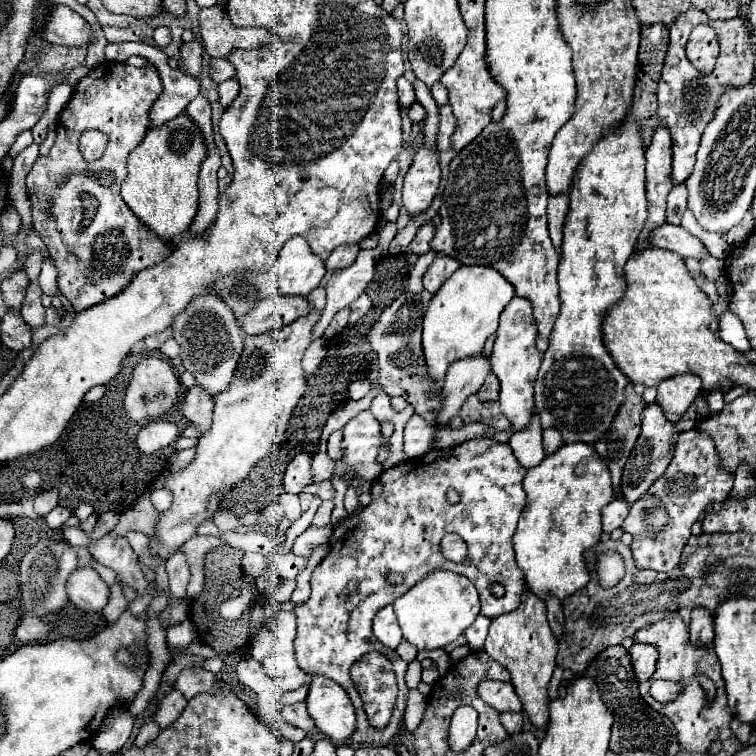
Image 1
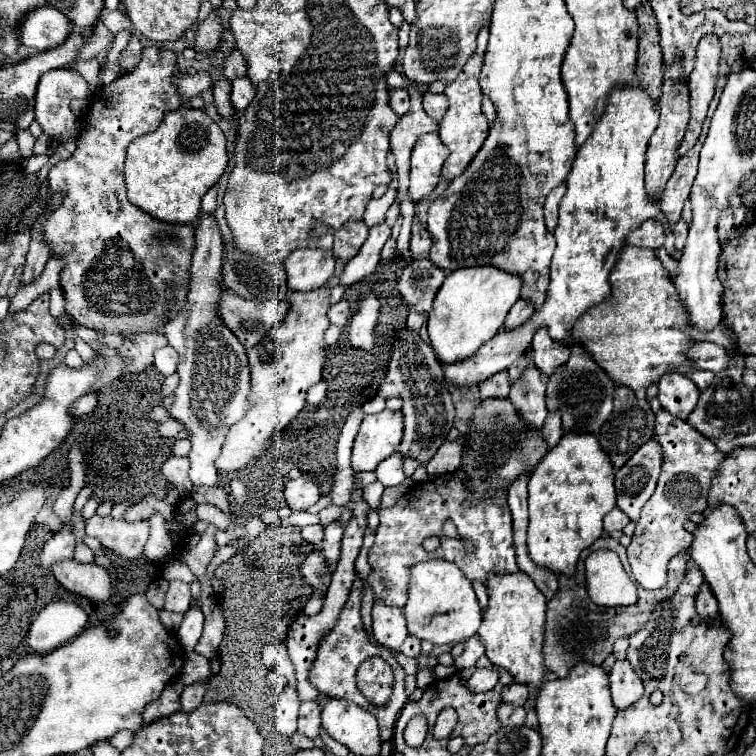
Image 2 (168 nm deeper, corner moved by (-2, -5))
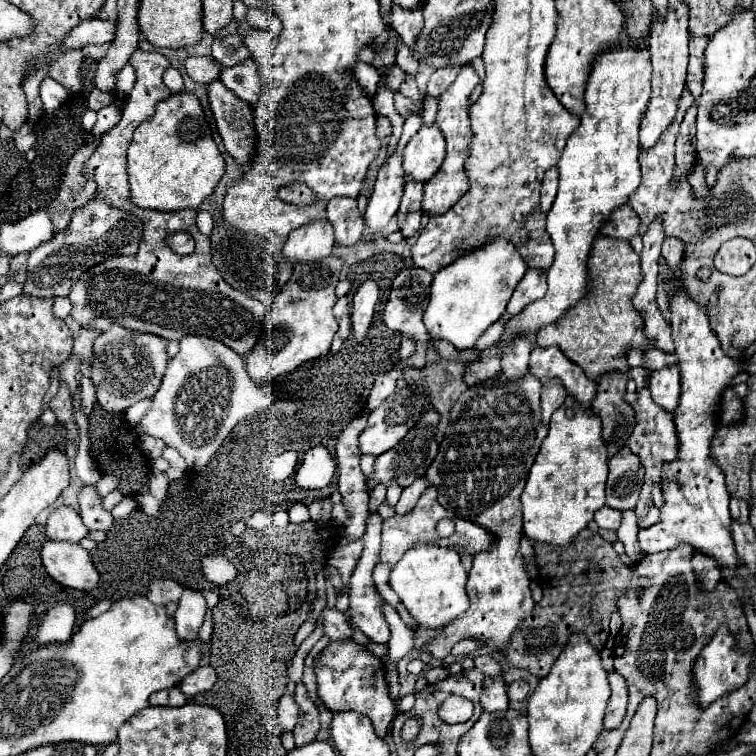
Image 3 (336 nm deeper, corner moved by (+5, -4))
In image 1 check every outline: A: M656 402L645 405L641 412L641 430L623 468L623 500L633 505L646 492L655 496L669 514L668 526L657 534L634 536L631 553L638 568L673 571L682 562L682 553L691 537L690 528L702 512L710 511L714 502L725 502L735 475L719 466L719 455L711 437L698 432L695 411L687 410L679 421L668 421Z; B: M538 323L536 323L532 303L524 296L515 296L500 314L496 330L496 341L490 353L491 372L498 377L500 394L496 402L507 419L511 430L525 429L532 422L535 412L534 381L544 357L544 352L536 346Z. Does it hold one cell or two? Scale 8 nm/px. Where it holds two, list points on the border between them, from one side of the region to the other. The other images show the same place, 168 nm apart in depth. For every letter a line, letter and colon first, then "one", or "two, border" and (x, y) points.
A: two, border (694, 428), (685, 430), (677, 438), (673, 457), (665, 471), (647, 489), (648, 491)
B: one

